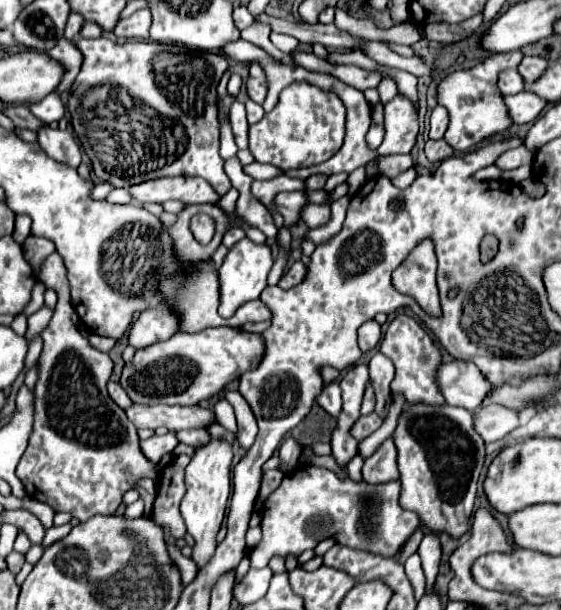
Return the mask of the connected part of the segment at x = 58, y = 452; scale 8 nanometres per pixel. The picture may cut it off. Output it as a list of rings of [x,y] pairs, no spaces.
[[[57,252],[45,258],[39,268],[39,276],[45,286],[57,290],[59,302],[55,306],[55,314],[49,326],[43,330],[43,352],[39,358],[39,380],[35,386],[35,412],[33,412],[33,430],[29,436],[29,446],[19,460],[17,478],[23,482],[29,498],[49,504],[55,512],[69,512],[81,522],[87,522],[91,516],[115,514],[121,506],[123,494],[141,478],[157,478],[157,464],[151,464],[145,454],[141,454],[137,428],[125,418],[125,412],[109,398],[107,382],[113,370],[113,362],[109,354],[89,346],[89,340],[81,336],[81,332],[71,324],[71,296],[69,296],[69,280],[67,270]]]

